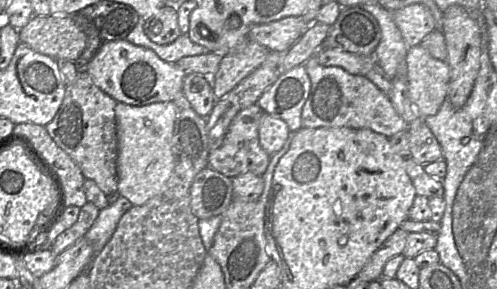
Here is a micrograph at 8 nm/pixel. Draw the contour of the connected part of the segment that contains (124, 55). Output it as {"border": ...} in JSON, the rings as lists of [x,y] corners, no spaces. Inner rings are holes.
{"border":[[[126,39],[103,41],[93,58],[81,69],[114,100],[135,106],[173,101],[182,91],[187,74],[176,63],[166,62],[151,49]]]}

